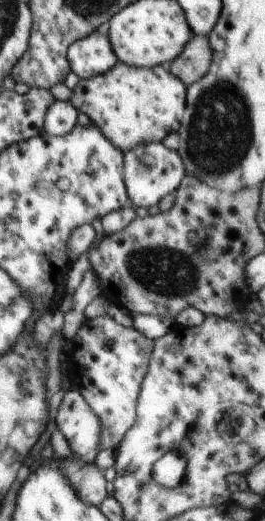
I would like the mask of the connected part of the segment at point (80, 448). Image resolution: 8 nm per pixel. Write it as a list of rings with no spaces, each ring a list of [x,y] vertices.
[[[70,389],[65,393],[54,420],[77,457],[91,455],[99,447],[101,422],[79,390]]]

